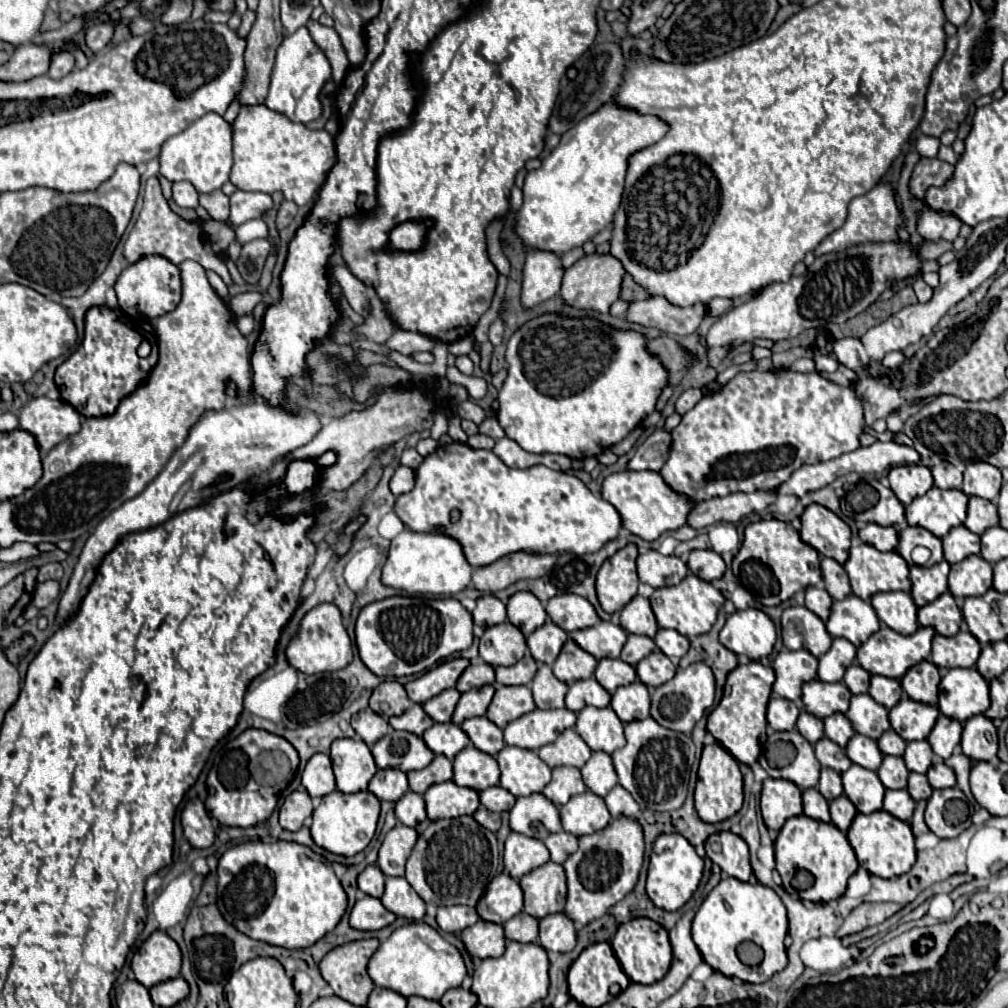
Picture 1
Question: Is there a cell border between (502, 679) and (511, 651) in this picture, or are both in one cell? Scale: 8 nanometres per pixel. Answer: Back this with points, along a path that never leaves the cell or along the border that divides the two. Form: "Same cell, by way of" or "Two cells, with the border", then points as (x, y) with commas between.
Two cells, with the border (494, 668), (500, 666), (510, 667), (511, 665), (515, 665), (517, 661), (520, 661), (525, 656), (526, 650), (528, 650)

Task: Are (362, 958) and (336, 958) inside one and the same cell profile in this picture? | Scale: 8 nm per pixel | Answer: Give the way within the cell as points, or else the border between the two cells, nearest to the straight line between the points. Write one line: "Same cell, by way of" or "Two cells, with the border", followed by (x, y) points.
Same cell, by way of (349, 959)

